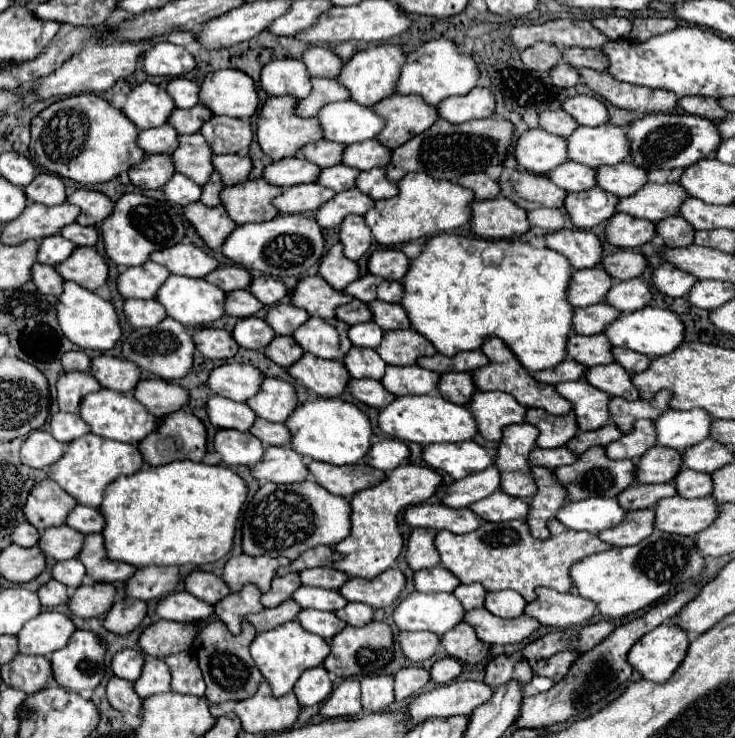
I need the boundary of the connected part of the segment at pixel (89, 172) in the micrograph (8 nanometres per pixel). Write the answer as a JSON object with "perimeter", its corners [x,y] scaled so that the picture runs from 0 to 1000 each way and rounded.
{"perimeter":[[[109,127],[73,138],[44,163],[41,211],[52,225],[76,238],[95,241],[106,249],[139,249],[155,244],[163,233],[177,230],[196,214],[196,206],[185,198],[185,184],[188,173],[182,173],[182,168],[177,168],[177,163],[171,163],[161,146],[152,146],[144,136],[128,127]]]}

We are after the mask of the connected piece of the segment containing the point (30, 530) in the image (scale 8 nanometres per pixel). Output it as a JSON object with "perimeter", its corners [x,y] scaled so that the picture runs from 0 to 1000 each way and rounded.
{"perimeter":[[[33,707],[33,710],[22,713],[22,715],[16,718],[16,724],[14,724],[14,729],[16,729],[16,737],[22,737],[22,740],[30,740],[30,743],[49,740],[49,734],[52,734],[52,726],[54,726],[54,721],[52,721],[52,718],[49,718],[44,710],[38,710],[38,707]]]}

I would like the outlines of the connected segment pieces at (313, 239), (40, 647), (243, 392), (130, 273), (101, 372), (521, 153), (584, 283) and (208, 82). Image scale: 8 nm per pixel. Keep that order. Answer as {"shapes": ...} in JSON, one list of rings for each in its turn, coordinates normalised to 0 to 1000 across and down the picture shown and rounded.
{"shapes":[[[[378,290],[365,301],[321,306],[318,314],[302,331],[299,341],[321,360],[329,360],[340,369],[351,369],[356,374],[370,374],[370,377],[411,374],[422,360],[438,352],[441,320],[435,306],[419,293]]],[[[54,829],[38,840],[24,856],[24,883],[41,889],[68,889],[73,881],[90,875],[101,846],[82,829]]],[[[305,493],[288,501],[280,520],[288,528],[288,534],[335,545],[340,537],[351,531],[354,518],[356,518],[356,507],[340,493]]],[[[199,352],[190,360],[171,363],[169,369],[163,369],[158,377],[158,388],[166,404],[171,407],[174,404],[210,404],[212,390],[218,390],[218,385],[229,374],[231,369],[223,360]]],[[[141,480],[125,488],[122,507],[136,518],[139,526],[158,531],[180,531],[190,515],[190,501],[185,493]]],[[[735,173],[716,176],[702,192],[699,214],[716,233],[746,236],[770,220],[770,190],[765,184],[737,179]]],[[[811,360],[803,366],[784,366],[776,377],[773,388],[773,409],[784,417],[805,415],[822,407],[833,382],[822,363]]],[[[327,95],[286,98],[272,114],[272,141],[288,154],[340,160],[351,144],[346,108]]]]}

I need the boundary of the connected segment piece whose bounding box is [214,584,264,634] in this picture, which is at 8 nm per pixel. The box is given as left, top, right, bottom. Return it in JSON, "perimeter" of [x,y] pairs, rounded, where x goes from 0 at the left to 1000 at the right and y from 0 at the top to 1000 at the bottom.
{"perimeter":[[[335,791],[327,802],[316,802],[307,810],[302,810],[294,821],[294,837],[302,840],[313,859],[327,856],[327,843],[335,832],[354,829],[359,821],[354,818],[354,802],[343,791]]]}

